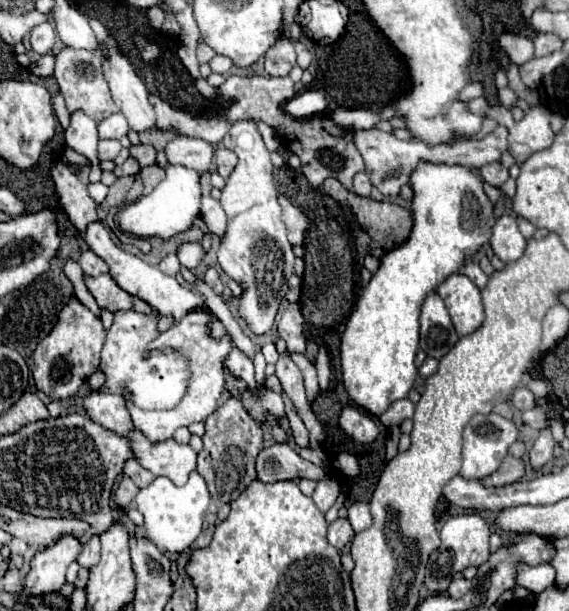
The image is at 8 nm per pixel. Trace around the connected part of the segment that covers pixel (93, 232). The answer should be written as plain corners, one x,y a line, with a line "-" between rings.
90,223
86,235
84,235
88,247
98,255
102,257
108,267
110,267
110,275
112,279
124,289
128,291
130,295
136,295
140,297
142,301
146,301
148,305
152,305
156,311
160,311
162,315
174,315
174,319
182,319
182,315
186,315
186,311
194,311
194,307
206,307
204,305
204,297
198,295
198,293
192,293
190,289
182,287
174,277
170,275
164,275
158,267
152,267
148,263
144,263
140,257
136,255
130,255
126,253
124,249
116,247
108,229
102,225
102,223

